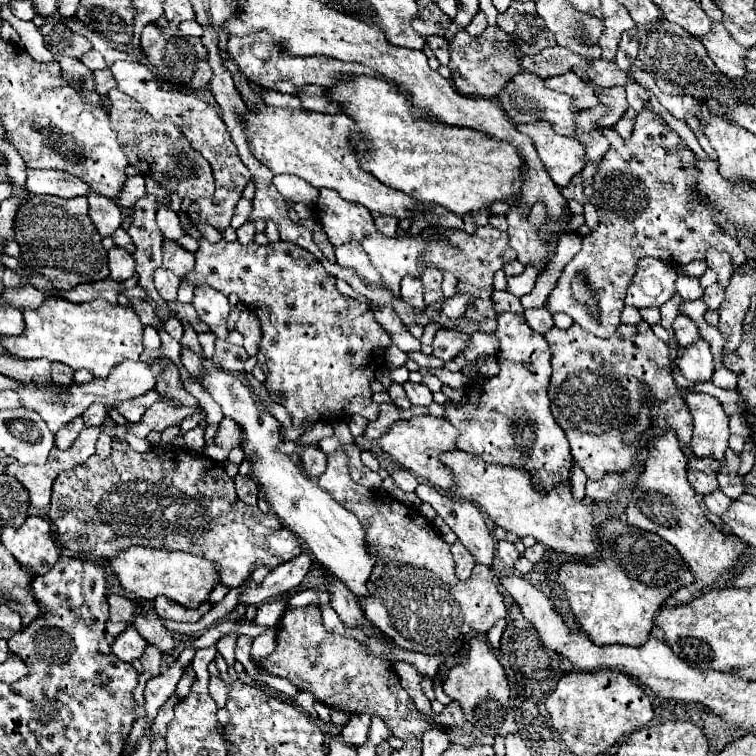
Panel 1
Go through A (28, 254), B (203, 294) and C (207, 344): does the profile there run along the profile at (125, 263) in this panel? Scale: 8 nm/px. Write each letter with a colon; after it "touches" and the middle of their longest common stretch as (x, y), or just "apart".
A: touches (107, 264)
B: apart
C: apart

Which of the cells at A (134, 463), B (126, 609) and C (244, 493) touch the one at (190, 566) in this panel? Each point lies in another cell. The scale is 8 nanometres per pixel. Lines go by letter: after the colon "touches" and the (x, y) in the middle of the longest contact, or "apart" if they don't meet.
A: touches (172, 550)
B: touches (132, 597)
C: apart

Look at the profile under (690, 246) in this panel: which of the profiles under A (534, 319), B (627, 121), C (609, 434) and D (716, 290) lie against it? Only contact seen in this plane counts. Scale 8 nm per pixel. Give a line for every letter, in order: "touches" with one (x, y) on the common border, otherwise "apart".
A: touches (548, 310)
B: touches (632, 129)
C: touches (594, 334)
D: apart

